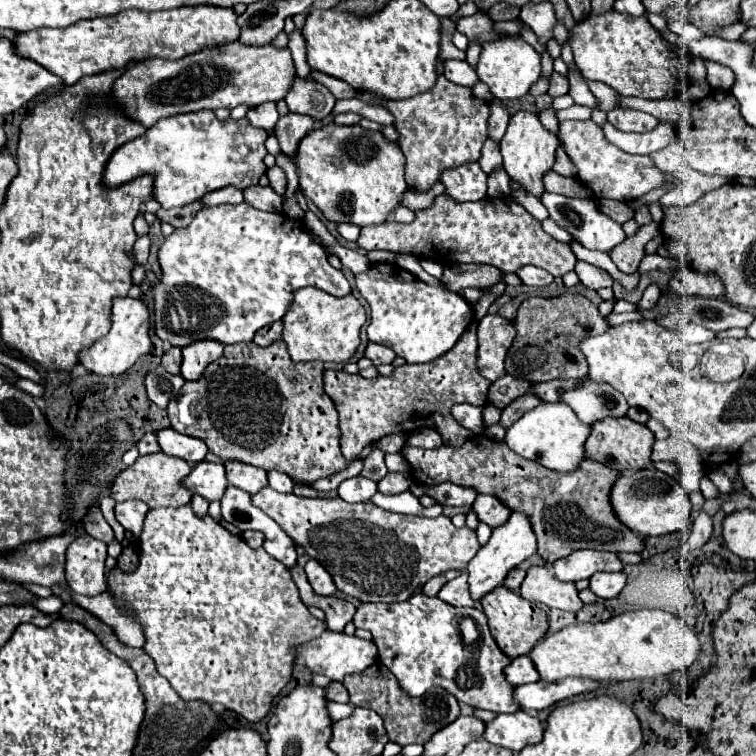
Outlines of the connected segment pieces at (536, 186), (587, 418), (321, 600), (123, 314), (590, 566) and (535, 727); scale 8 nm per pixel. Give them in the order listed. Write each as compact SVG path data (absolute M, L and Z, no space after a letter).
M519 111L511 117L509 121L509 127L507 127L507 133L505 137L501 139L501 155L503 155L503 167L507 171L507 175L521 183L523 189L533 195L533 197L541 197L545 193L545 187L543 187L543 177L545 173L549 173L553 169L553 163L555 163L555 151L557 151L559 143L557 143L557 137L553 133L549 133L539 117L535 113L525 113L525 111Z
M583 379L573 391L561 395L585 425L593 425L605 417L623 417L627 413L627 401L611 385L597 385L591 379Z
M293 565L291 567L291 575L297 583L297 589L301 593L301 599L307 603L307 605L315 605L319 609L325 611L325 623L327 623L327 629L329 631L343 631L343 627L353 619L355 615L355 607L353 603L345 601L345 599L339 599L339 597L321 597L321 595L315 595L309 581L307 581L307 575L303 571L303 567L299 565Z
M123 297L123 299L115 299L113 309L111 309L111 329L105 337L101 337L97 343L93 343L91 347L87 347L85 351L81 351L79 355L79 365L85 367L89 373L101 375L101 377L117 377L121 373L125 373L141 355L149 353L151 349L151 339L149 339L149 311L145 307L143 301L131 299L131 297Z
M581 549L581 551L573 551L569 557L555 561L551 569L559 581L575 583L579 579L589 579L599 571L609 571L609 573L621 571L623 565L615 553Z
M517 711L511 715L497 715L491 723L487 723L485 739L493 745L519 753L527 745L541 743L543 727L539 719L529 715L527 711Z

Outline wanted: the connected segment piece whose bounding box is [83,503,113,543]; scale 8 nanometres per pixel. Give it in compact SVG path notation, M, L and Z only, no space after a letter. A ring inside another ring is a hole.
M93 503L93 507L89 507L89 511L85 513L83 525L85 525L85 531L87 531L91 537L99 539L99 541L109 543L109 541L113 539L113 529L111 529L111 525L105 521L105 517L101 515L101 511L97 509L95 503Z

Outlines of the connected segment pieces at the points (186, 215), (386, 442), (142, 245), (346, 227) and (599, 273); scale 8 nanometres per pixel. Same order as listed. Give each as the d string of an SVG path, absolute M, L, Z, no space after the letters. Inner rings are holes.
M197 201L197 203L191 203L191 205L185 205L185 207L179 207L179 209L159 209L155 215L165 221L165 223L171 223L173 227L185 227L193 221L193 217L197 215L197 211L203 209L203 203Z
M389 435L373 445L373 449L381 449L383 453L399 453L405 443L405 435Z
M145 235L145 237L139 237L139 239L135 241L135 247L133 247L133 251L131 251L131 257L133 257L135 265L147 265L149 245L151 245L151 241L149 241L147 235Z
M343 223L343 225L337 225L337 231L339 235L345 239L345 241L355 241L359 237L359 231L355 225L349 225L349 223Z
M577 261L575 273L577 273L579 281L581 281L585 287L595 289L595 291L601 289L601 287L611 287L611 285L613 285L613 279L611 279L611 275L609 275L607 271L599 269L599 267L593 267L593 265L585 263L585 261Z

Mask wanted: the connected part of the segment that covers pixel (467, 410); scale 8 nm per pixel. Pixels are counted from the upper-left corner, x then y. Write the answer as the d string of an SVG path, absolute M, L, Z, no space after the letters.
M461 403L461 405L453 407L451 413L453 413L455 421L457 421L461 427L469 429L469 431L475 433L475 435L481 435L481 433L483 433L483 427L485 427L485 425L483 425L483 415L481 415L483 409L481 409L481 407Z

